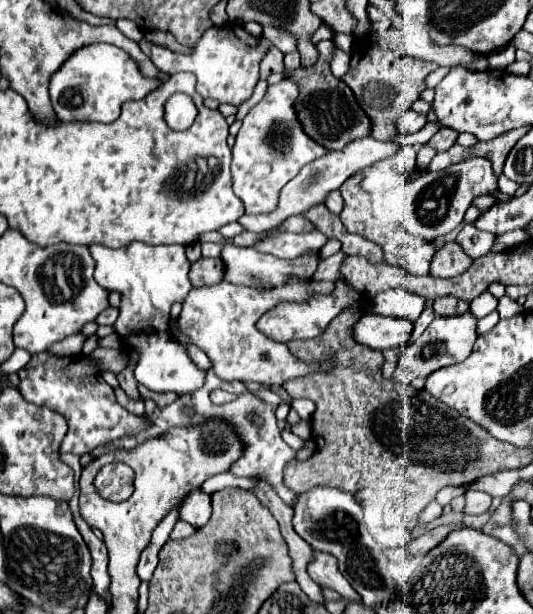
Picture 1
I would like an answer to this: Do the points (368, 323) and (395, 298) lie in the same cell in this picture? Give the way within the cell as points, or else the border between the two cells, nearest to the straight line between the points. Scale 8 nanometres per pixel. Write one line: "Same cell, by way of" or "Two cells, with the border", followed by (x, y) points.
Two cells, with the border (368, 311), (386, 317), (405, 319), (406, 321), (409, 321), (412, 325)

